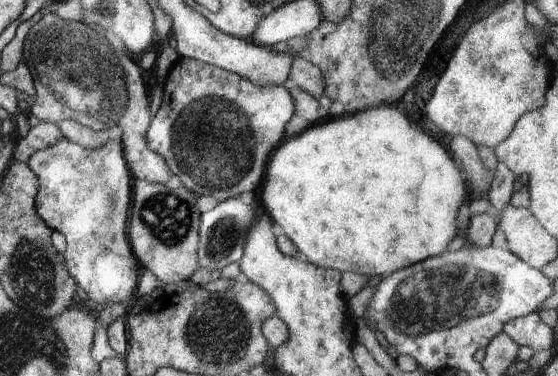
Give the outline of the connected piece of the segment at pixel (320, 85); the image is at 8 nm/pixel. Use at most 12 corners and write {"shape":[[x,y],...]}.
{"shape":[[294,55],[290,89],[324,97],[324,75],[310,61]]}

